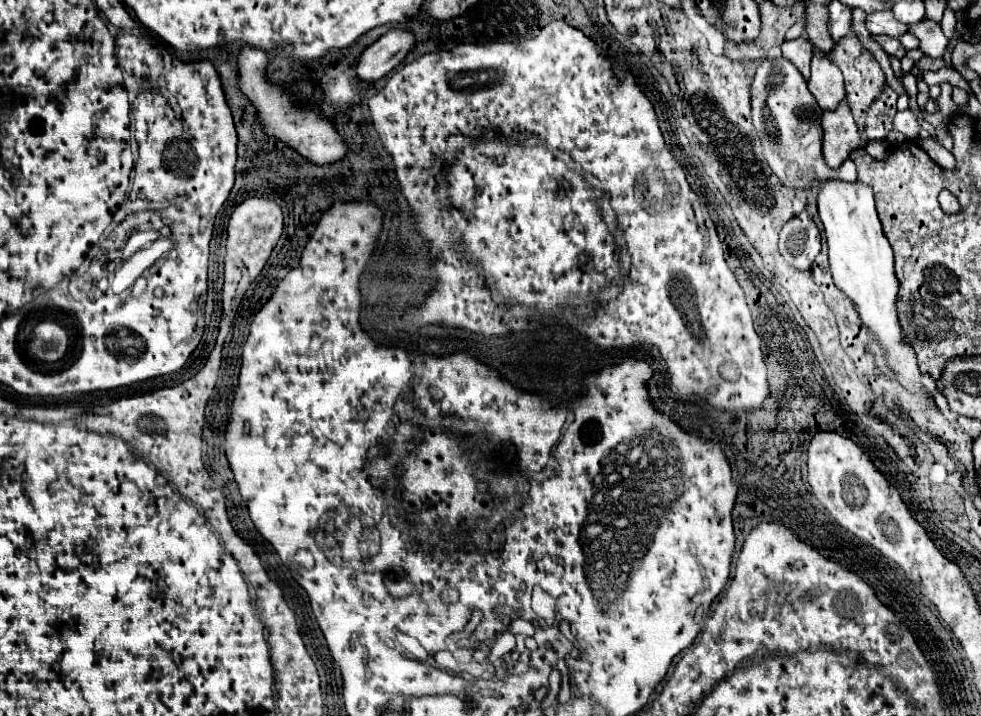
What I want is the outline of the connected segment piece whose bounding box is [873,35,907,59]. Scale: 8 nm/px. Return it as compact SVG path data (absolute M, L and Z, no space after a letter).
M875 35L873 37L881 47L883 47L883 51L885 53L889 53L889 55L895 55L895 57L899 57L899 59L903 59L905 57L905 47L899 43L899 39L895 39L895 37L887 37L887 35Z

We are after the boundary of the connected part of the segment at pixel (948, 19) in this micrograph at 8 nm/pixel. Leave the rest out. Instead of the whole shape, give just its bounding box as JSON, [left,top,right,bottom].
[941,11,957,37]

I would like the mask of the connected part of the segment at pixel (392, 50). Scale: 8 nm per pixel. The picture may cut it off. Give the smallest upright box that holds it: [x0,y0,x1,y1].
[357,29,415,83]

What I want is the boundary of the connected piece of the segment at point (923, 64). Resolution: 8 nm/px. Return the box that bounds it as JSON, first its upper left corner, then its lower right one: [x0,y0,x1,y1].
[915,57,947,71]

